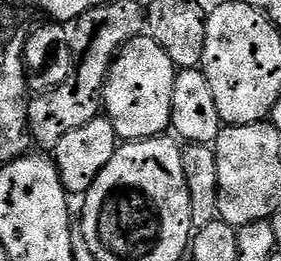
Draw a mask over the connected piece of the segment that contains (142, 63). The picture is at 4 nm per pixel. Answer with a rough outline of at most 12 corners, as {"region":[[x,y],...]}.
{"region":[[149,34],[102,89],[119,140],[170,127],[176,68]]}

